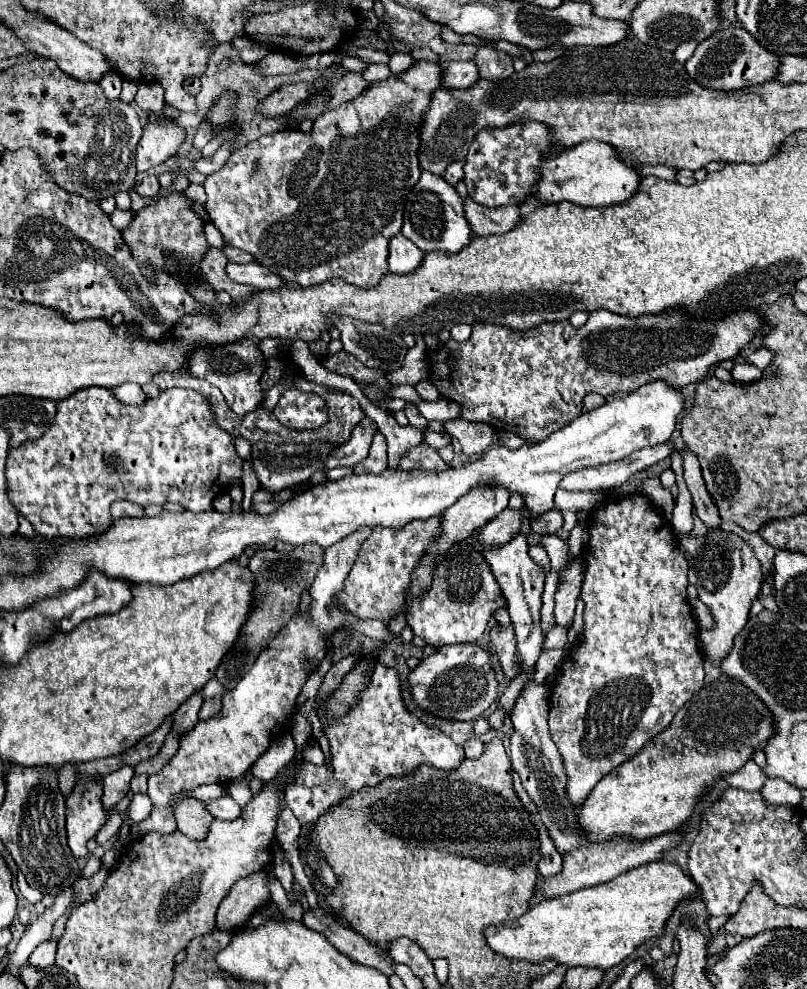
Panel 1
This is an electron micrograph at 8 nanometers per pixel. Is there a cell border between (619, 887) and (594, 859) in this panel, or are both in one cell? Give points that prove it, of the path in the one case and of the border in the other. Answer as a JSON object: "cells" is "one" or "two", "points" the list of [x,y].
{"cells":"two","points":[[571,893],[609,882],[620,876],[620,874],[627,872],[630,868],[651,863]]}

